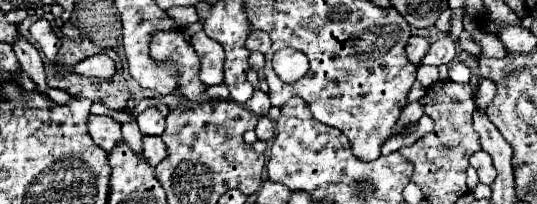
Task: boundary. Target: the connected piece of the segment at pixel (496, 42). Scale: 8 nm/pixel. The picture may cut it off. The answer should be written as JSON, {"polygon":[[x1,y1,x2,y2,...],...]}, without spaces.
{"polygon":[[464,17,464,29,470,31,476,37,476,41,482,45,482,55,480,57,504,57,508,53,504,43,498,39,498,35,482,33,470,17]]}

